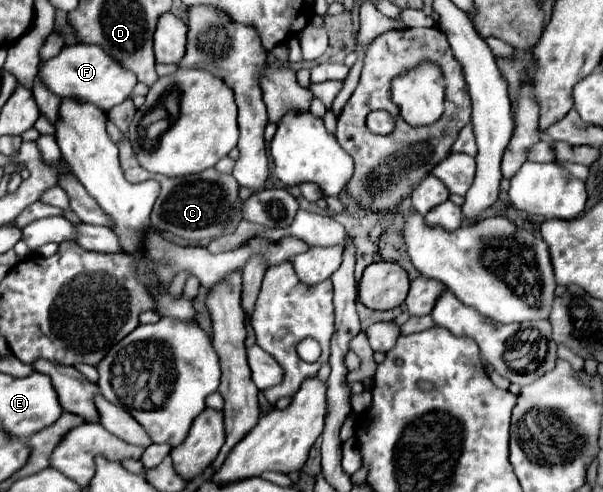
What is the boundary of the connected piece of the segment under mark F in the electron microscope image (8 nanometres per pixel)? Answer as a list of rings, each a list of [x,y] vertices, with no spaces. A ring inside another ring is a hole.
[[[84,43],[62,47],[62,51],[56,57],[40,63],[38,75],[44,87],[48,87],[48,91],[52,91],[54,95],[62,99],[70,97],[80,103],[92,103],[104,113],[108,113],[114,105],[128,99],[136,85],[134,75],[130,75],[130,71],[126,71],[116,59],[110,59],[110,55],[100,51],[98,45]]]

